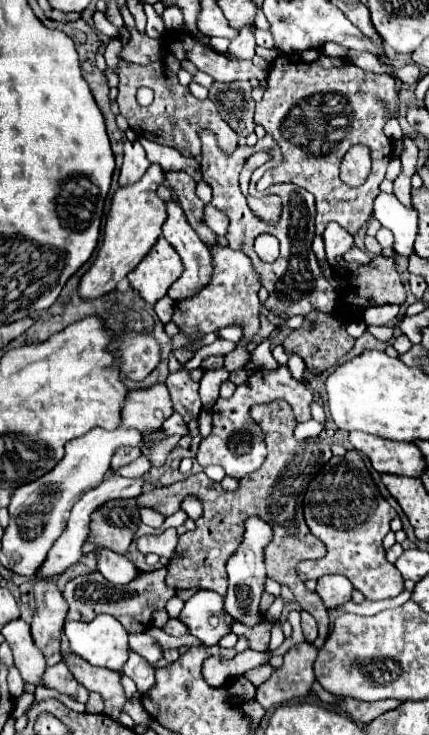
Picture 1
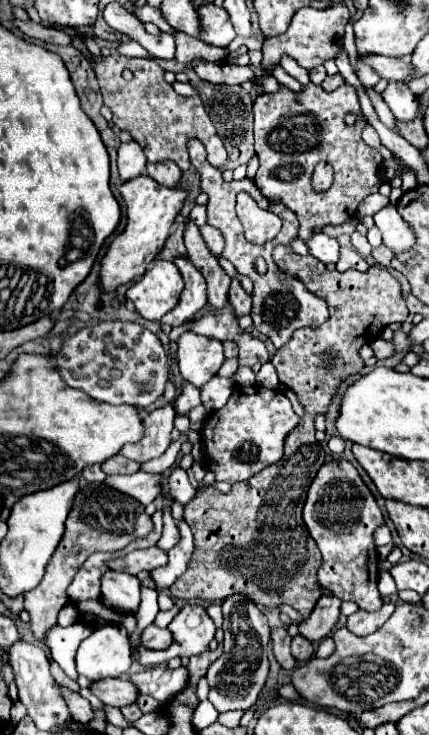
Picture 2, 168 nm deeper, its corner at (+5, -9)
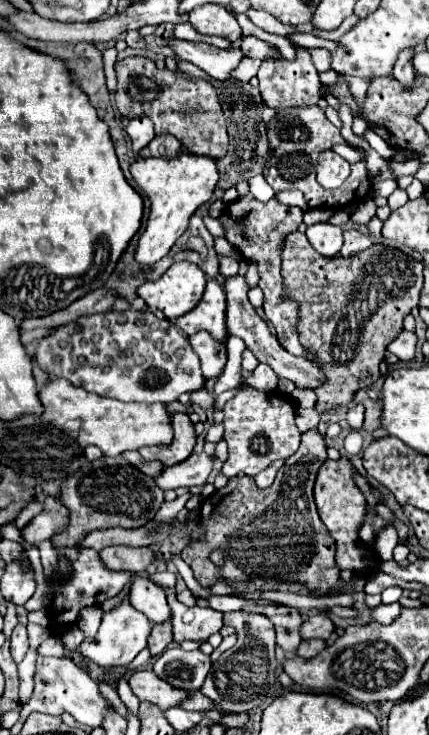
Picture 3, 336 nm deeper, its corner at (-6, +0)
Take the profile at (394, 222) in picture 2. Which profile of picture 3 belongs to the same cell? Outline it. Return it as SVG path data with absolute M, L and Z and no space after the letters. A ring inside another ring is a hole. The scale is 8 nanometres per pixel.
M396 188L396 190L388 196L388 206L390 206L392 210L396 210L396 208L404 206L406 202L408 202L408 196L406 196L406 192L404 192L404 190L400 190L400 188Z

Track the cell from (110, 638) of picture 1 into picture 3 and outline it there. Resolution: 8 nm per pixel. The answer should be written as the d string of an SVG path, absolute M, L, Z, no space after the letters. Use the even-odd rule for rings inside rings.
M124 598L118 608L110 610L102 616L102 624L100 624L98 634L94 638L86 638L74 652L78 652L84 660L90 660L98 666L108 666L108 668L128 666L136 658L136 654L146 648L146 640L150 636L150 630L152 630L152 622L142 612L138 612L128 602L128 598Z

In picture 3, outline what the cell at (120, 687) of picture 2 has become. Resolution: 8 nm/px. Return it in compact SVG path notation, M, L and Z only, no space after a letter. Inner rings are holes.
M152 670L132 672L128 684L132 692L138 696L138 700L148 700L152 704L158 704L162 710L170 706L178 706L186 698L184 690L178 690L168 682L160 680Z

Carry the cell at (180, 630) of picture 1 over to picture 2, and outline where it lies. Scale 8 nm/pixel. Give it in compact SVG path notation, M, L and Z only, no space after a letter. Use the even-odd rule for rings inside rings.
M149 625L141 635L141 645L145 649L167 649L169 641L173 641L169 629L159 629L157 625Z

